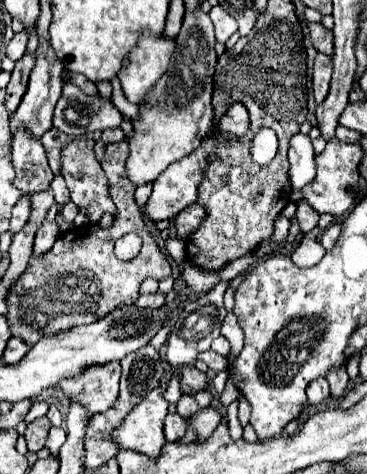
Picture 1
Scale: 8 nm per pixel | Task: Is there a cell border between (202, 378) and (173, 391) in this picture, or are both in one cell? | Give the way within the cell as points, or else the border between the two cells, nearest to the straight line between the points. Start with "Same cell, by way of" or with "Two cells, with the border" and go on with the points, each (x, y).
Two cells, with the border (177, 371), (181, 375), (181, 386), (182, 391), (184, 393)

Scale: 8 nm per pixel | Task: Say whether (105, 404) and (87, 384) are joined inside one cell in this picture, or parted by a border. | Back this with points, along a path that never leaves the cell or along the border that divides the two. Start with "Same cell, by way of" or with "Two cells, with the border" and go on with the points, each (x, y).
Same cell, by way of (94, 396)

